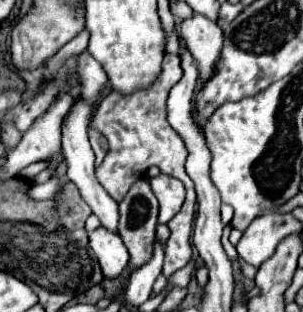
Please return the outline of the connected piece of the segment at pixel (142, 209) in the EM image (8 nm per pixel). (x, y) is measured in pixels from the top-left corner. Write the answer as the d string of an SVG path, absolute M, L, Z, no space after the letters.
M146 179L136 181L120 203L118 233L122 235L128 253L130 269L138 269L150 261L156 241L158 225L158 199L150 191Z

